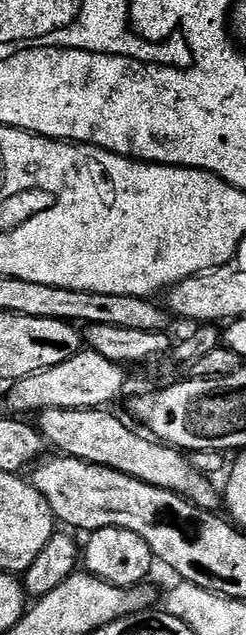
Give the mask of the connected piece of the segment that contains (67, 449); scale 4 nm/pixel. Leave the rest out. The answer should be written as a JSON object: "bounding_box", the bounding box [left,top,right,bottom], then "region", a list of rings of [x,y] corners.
{"bounding_box":[36,408,219,511],"region":[[[105,408],[45,409],[37,414],[36,428],[47,446],[59,454],[75,457],[93,465],[106,465],[124,475],[140,479],[152,487],[171,489],[173,493],[178,493],[192,502],[198,509],[214,511],[219,508],[219,486],[217,489],[209,476],[198,471],[183,450],[159,443],[149,436],[141,437],[136,430],[129,429],[120,418],[113,417]]]}

